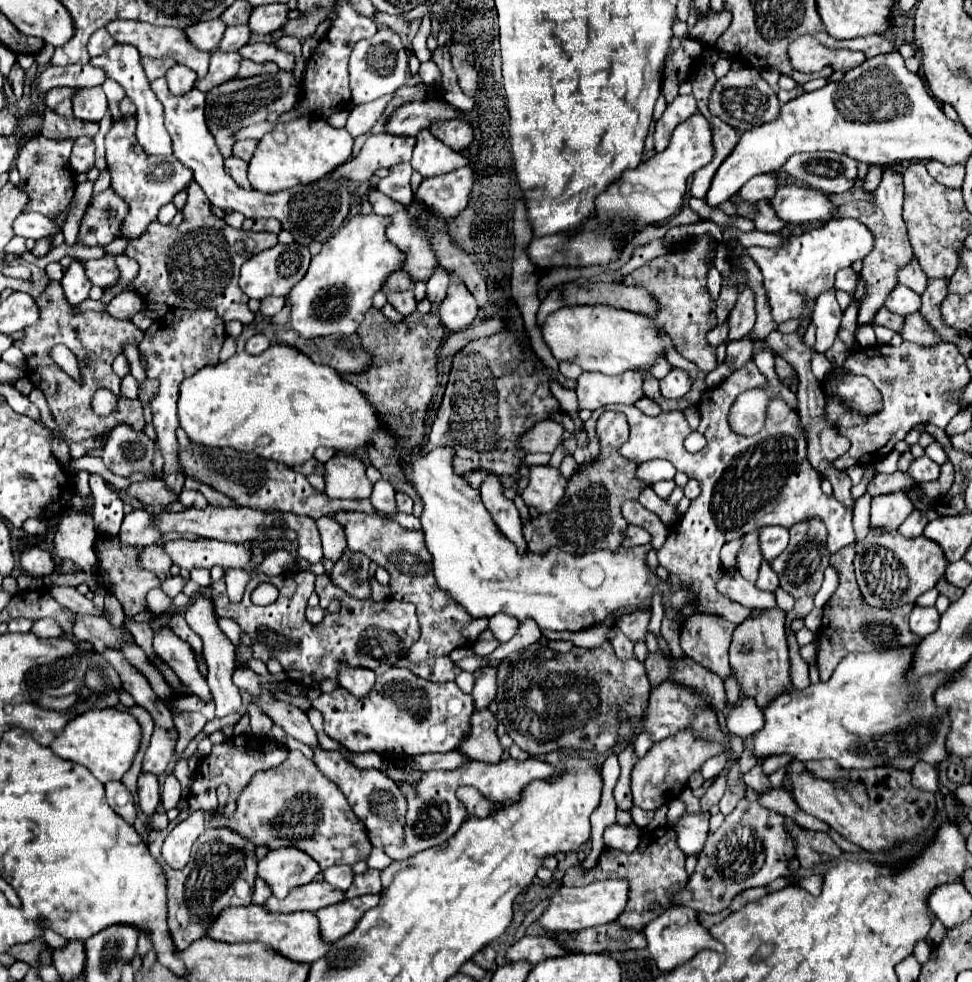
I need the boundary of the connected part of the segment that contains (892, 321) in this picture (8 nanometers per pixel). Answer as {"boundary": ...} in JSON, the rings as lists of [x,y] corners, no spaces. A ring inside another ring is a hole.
{"boundary":[[[887,308],[879,310],[877,316],[875,316],[875,324],[881,324],[881,326],[885,326],[885,328],[891,328],[891,330],[897,332],[897,334],[901,334],[901,326],[903,326],[903,322],[905,322],[903,316],[893,314],[893,312],[889,312]]]}

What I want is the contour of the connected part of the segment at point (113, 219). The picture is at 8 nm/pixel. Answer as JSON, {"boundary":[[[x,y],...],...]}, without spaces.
{"boundary":[[[107,188],[99,196],[91,198],[91,210],[83,216],[79,230],[79,244],[87,246],[105,246],[115,240],[121,222],[129,206],[123,198],[119,198],[113,188]]]}

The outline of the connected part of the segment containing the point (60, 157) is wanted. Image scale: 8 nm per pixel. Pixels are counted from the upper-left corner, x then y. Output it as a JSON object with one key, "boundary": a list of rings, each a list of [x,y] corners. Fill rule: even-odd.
{"boundary":[[[37,136],[21,146],[17,160],[15,160],[15,168],[21,174],[19,188],[25,190],[25,194],[29,194],[29,202],[27,202],[25,210],[39,212],[47,218],[59,218],[59,214],[63,214],[67,210],[67,206],[73,198],[73,192],[75,192],[73,170],[69,166],[71,146],[73,146],[73,140],[53,142],[45,136]]]}

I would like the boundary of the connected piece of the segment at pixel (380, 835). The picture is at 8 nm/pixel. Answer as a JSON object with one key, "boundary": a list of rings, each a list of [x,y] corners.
{"boundary":[[[319,748],[313,754],[313,762],[345,794],[345,798],[347,798],[349,806],[353,808],[353,812],[357,814],[357,818],[367,826],[371,844],[375,848],[385,848],[391,844],[397,844],[397,846],[403,844],[407,802],[405,802],[405,796],[401,794],[401,788],[397,786],[397,782],[393,782],[381,770],[361,770],[361,768],[353,766],[351,762],[347,762],[339,752],[329,752],[323,748]]]}

